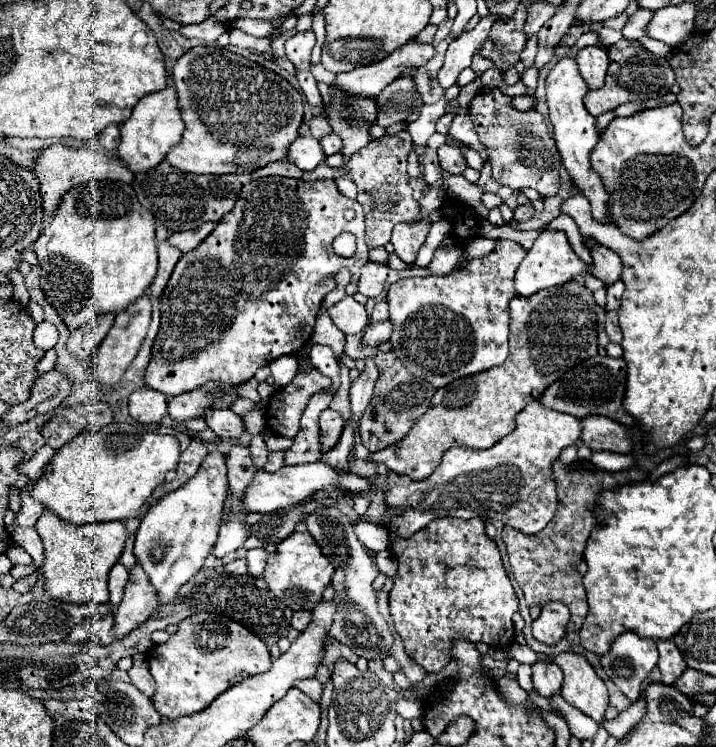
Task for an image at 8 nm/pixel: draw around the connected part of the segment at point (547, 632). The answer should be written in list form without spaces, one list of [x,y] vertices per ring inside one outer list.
[[[545,603],[541,615],[533,621],[533,637],[545,645],[555,645],[565,635],[569,609],[563,603]]]

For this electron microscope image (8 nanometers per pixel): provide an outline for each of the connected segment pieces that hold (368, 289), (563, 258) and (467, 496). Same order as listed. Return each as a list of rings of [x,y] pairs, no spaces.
[[[365,263],[361,267],[361,277],[359,277],[359,293],[365,297],[377,297],[385,289],[385,279],[387,279],[387,265],[381,263]]]
[[[543,231],[537,241],[533,243],[531,251],[527,251],[525,259],[521,261],[517,273],[515,273],[515,287],[517,287],[517,295],[529,297],[541,289],[549,289],[549,287],[557,287],[563,285],[567,281],[571,281],[575,275],[579,273],[589,273],[591,267],[587,267],[571,249],[565,231]]]
[[[533,401],[517,415],[517,429],[493,447],[451,447],[427,479],[411,481],[405,487],[391,487],[385,493],[385,503],[391,507],[403,505],[405,513],[393,517],[385,529],[391,535],[409,537],[437,517],[481,517],[485,521],[501,521],[525,535],[535,535],[553,519],[557,509],[553,463],[579,437],[581,421],[577,417]]]

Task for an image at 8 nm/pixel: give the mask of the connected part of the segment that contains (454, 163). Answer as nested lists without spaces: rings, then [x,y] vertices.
[[[445,143],[443,147],[439,147],[439,163],[443,163],[443,169],[451,175],[461,175],[467,169],[467,161],[463,157],[463,149],[469,147],[465,143],[457,143],[457,145],[449,145]]]

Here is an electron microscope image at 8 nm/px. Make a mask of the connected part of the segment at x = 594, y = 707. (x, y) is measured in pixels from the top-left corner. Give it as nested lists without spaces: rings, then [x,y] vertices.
[[[559,653],[555,657],[555,663],[563,671],[563,687],[561,697],[589,715],[593,721],[601,723],[603,713],[609,705],[607,699],[607,685],[595,669],[589,665],[589,661],[581,653]]]

